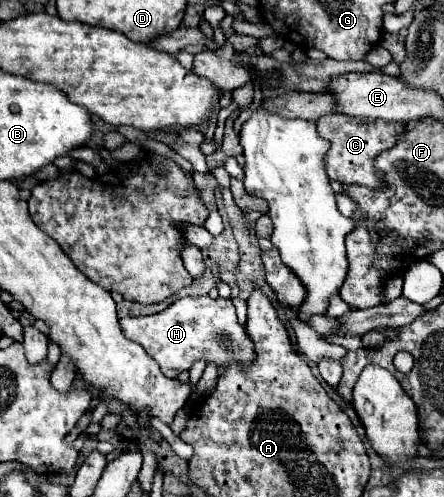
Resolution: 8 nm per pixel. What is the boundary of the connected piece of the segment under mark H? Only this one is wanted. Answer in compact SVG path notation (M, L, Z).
M182 297L156 315L124 317L120 319L122 331L128 339L140 343L146 353L160 365L160 371L176 379L182 371L190 371L194 361L206 361L218 369L228 369L232 363L250 367L256 361L254 343L248 337L244 325L238 323L232 299L222 297Z

